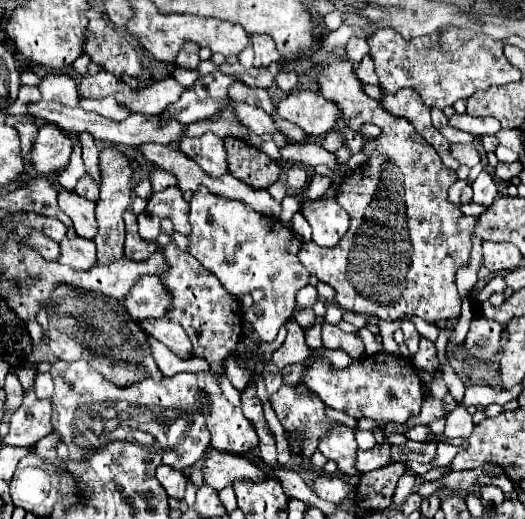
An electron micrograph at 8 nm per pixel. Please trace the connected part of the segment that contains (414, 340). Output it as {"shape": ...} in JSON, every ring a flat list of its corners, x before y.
{"shape":[[406,319,406,321,400,325,400,329,404,331,404,343,406,343,406,347,410,349,412,355,416,355,416,353,418,353,418,343,420,343,420,333,416,331,414,323]]}

